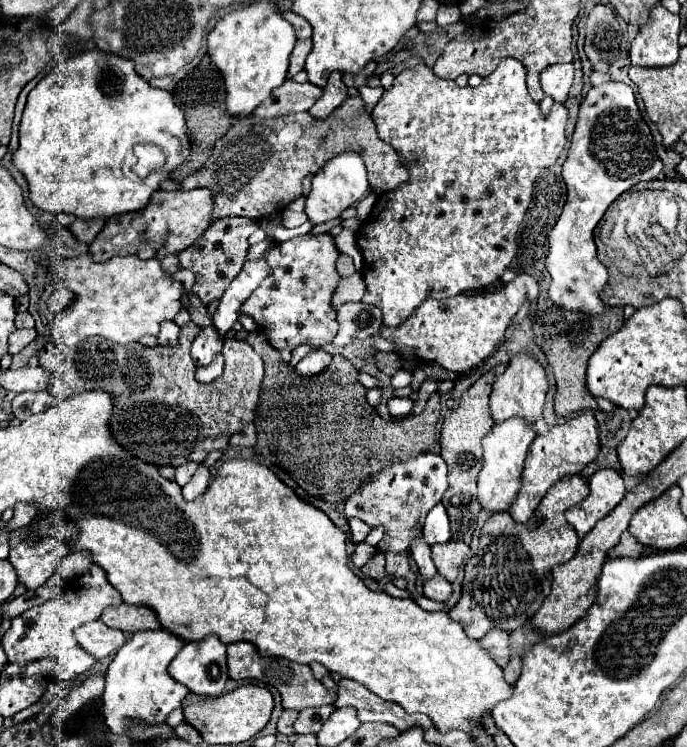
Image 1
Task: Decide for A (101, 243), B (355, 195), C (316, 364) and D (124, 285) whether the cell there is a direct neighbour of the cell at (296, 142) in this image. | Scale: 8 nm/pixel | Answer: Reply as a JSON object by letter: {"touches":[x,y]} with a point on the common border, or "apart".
{"A":{"touches":[210,192]},"B":{"touches":[356,154]},"C":"apart","D":"apart"}

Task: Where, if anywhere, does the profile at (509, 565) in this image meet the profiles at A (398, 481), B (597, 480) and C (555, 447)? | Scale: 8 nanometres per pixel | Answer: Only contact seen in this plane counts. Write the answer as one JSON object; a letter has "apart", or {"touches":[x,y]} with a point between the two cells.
{"A":"apart","B":{"touches":[573,506]},"C":{"touches":[541,500]}}

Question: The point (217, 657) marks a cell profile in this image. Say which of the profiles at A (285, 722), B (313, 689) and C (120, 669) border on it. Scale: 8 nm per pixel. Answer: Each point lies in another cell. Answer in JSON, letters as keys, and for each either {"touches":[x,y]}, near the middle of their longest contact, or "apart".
{"A":"apart","B":{"touches":[226,662]},"C":{"touches":[171,676]}}

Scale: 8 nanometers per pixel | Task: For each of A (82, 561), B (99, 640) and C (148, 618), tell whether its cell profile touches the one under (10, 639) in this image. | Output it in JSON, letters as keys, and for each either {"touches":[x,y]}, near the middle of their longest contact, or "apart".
{"A":{"touches":[81,574]},"B":{"touches":[79,626]},"C":{"touches":[109,606]}}

